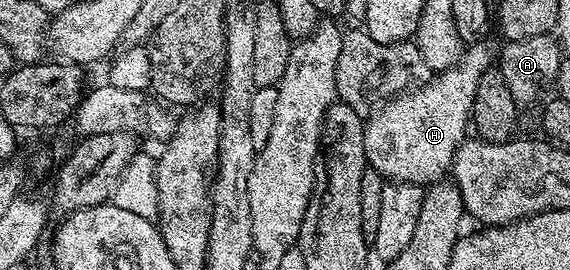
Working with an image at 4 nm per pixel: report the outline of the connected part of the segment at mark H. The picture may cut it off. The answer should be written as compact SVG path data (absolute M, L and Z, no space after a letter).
M484 43L469 44L464 50L462 60L454 67L439 70L433 76L436 78L426 82L421 89L409 87L383 102L367 118L364 127L364 154L368 160L368 168L378 171L380 176L388 181L405 181L427 187L441 180L449 172L458 147L469 136L472 104L478 91L478 79L482 79L485 71L493 68L493 65L493 50L491 53Z

